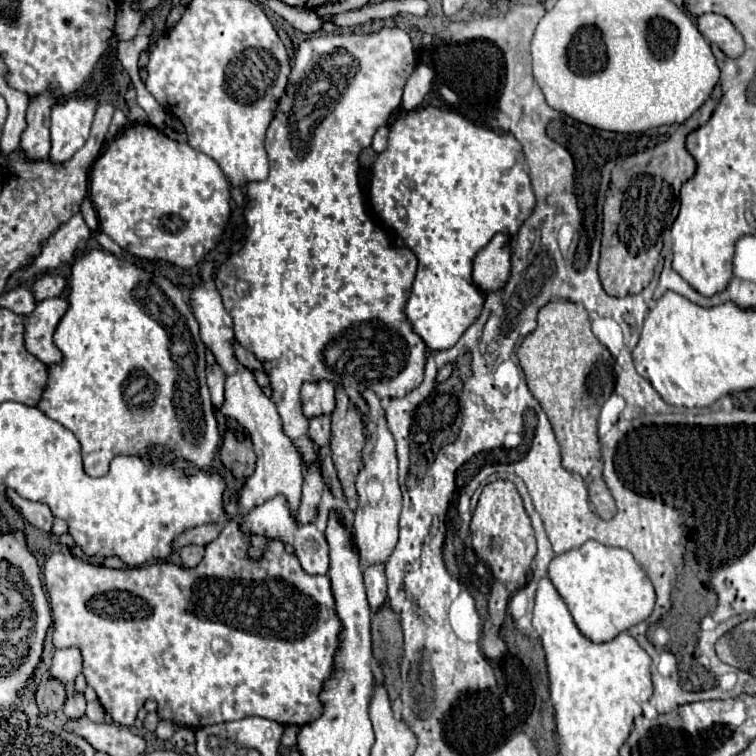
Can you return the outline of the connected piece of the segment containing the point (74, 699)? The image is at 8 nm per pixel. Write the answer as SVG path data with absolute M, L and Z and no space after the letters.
M68 685L68 697L66 697L64 705L62 705L62 711L66 715L70 715L70 717L80 717L80 715L84 715L84 709L86 709L84 695L82 693L76 693L72 689L72 685Z

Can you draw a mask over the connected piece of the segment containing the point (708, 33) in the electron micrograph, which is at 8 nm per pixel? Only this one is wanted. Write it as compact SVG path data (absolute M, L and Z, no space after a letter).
M706 13L698 17L698 31L710 41L716 43L728 57L740 57L744 53L744 39L734 29L734 25L716 13Z

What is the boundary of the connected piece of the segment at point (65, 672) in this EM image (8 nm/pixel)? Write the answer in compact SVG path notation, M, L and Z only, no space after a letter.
M78 647L56 649L50 675L60 679L62 683L72 683L80 671L82 671L82 653Z

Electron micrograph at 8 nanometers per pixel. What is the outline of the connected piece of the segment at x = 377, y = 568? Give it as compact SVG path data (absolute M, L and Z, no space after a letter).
M374 563L364 569L364 585L368 603L372 609L378 609L386 601L386 573L384 563Z

